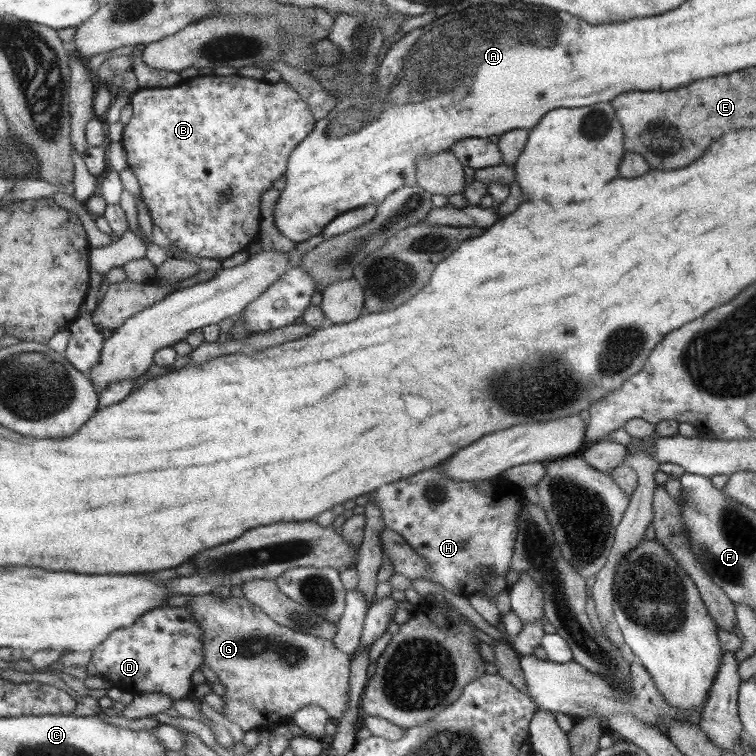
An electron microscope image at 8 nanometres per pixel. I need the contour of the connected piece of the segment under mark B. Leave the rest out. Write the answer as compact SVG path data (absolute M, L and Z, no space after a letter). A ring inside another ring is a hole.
M202 72L197 77L180 82L170 88L139 88L131 95L130 104L134 108L134 115L124 127L121 144L127 155L127 163L132 173L136 175L141 187L141 197L145 202L153 222L169 240L172 240L185 253L199 258L212 258L223 261L237 252L247 250L247 247L259 240L260 235L260 198L267 190L273 188L275 180L281 179L288 169L288 158L308 134L312 133L315 123L313 112L300 93L288 82L282 80L271 83L244 77L237 73L228 76L218 76L212 72Z

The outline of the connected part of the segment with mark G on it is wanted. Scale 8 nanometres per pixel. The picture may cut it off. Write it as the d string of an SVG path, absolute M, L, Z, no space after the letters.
M210 592L209 594L194 595L193 597L193 601L186 605L185 608L193 615L196 625L200 626L204 632L205 664L216 672L219 677L219 682L226 688L226 692L222 696L222 699L224 699L224 712L220 712L225 718L228 718L234 724L238 724L240 728L248 732L252 730L260 731L262 728L271 728L276 724L291 720L297 710L310 704L324 708L326 713L331 716L332 721L338 721L344 716L346 706L348 706L348 690L350 690L349 678L352 661L351 658L348 657L348 654L343 654L340 650L337 650L332 641L310 634L303 634L302 632L294 631L286 626L277 624L270 616L267 616L258 606L252 605L245 597L232 597L224 601Z

